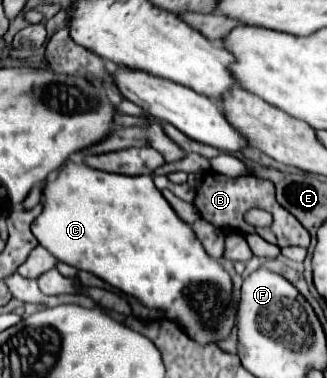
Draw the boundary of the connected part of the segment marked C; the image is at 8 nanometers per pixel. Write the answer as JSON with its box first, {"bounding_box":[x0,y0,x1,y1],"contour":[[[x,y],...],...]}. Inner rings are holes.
{"bounding_box":[31,159,235,343],"contour":[[[69,159],[57,171],[57,177],[53,175],[43,183],[43,211],[33,221],[31,231],[59,261],[101,277],[115,289],[137,297],[147,307],[165,311],[165,317],[173,317],[197,343],[221,341],[235,325],[235,299],[231,299],[229,273],[205,253],[191,225],[177,217],[149,175],[121,177],[89,169]]]}

